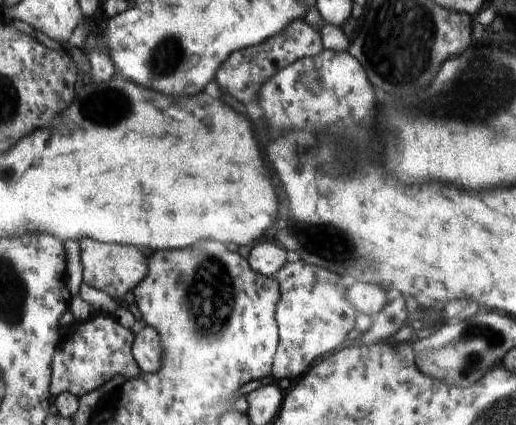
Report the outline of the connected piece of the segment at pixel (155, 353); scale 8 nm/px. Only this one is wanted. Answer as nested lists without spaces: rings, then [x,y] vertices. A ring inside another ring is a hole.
[[[150,325],[144,327],[135,335],[132,343],[132,355],[136,365],[144,373],[158,373],[162,367],[161,335]]]

